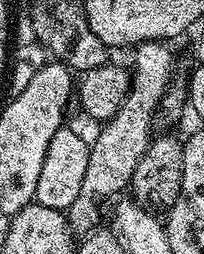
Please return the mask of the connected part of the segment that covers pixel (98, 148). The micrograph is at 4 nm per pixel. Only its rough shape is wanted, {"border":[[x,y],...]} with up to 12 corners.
{"border":[[139,41],[120,109],[90,142],[72,230],[130,186],[173,81],[162,41]]}

